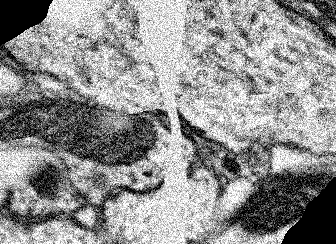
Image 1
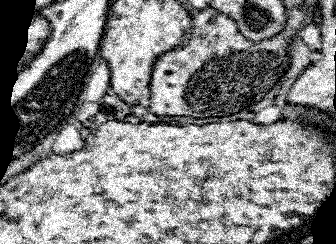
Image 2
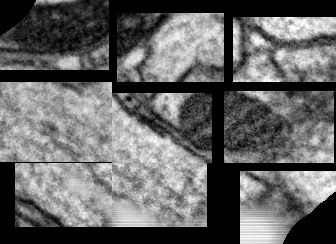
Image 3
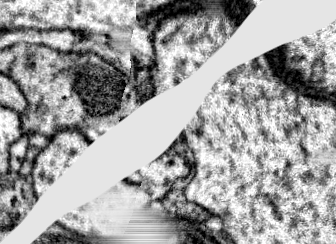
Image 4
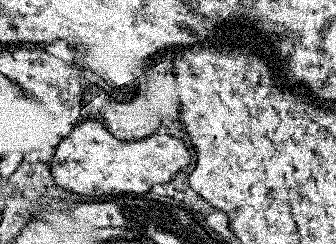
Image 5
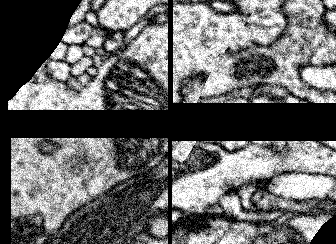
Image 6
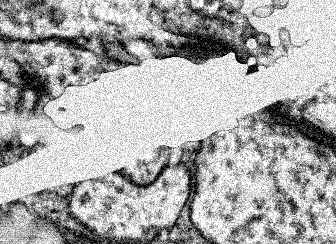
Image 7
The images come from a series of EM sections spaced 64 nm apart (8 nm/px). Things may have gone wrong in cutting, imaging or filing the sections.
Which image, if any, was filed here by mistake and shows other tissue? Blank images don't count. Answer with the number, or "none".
6

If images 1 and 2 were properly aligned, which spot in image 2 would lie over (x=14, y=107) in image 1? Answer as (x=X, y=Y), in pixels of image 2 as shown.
(x=292, y=72)

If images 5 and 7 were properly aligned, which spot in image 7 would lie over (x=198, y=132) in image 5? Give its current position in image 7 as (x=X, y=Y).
(x=202, y=156)

